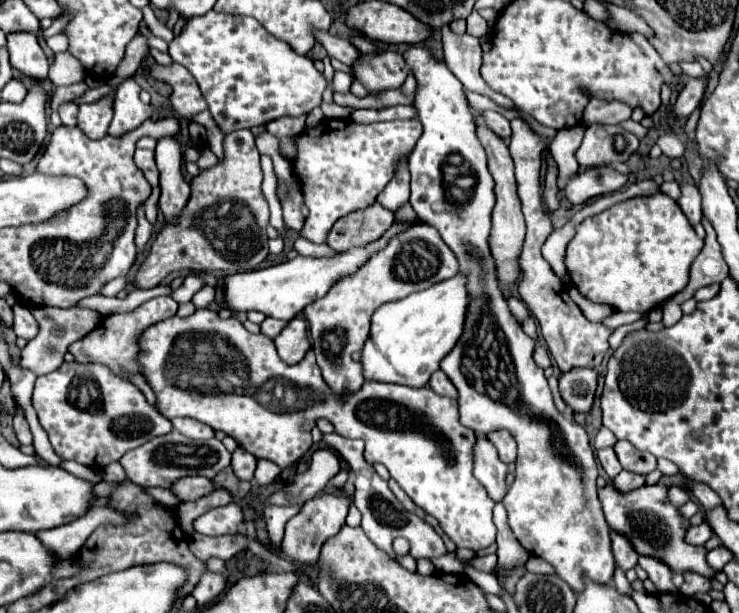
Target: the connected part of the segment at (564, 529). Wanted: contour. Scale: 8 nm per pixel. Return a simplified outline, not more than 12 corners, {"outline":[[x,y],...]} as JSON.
{"outline":[[422,46],[410,204],[470,276],[440,364],[518,442],[518,542],[576,594],[616,564],[588,434],[556,410],[488,248],[464,86]]}

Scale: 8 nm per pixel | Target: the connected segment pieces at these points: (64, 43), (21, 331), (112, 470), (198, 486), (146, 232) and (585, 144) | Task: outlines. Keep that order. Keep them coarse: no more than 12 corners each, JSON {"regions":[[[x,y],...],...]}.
{"regions":[[[68,36],[48,38],[52,52],[68,50]],[[18,303],[13,330],[27,341],[38,334],[38,322],[32,312]],[[120,462],[106,466],[106,482],[122,482],[126,478]],[[204,476],[178,480],[172,490],[180,500],[198,500],[214,490]],[[138,206],[136,248],[138,256],[152,238],[152,224],[144,216],[144,206]],[[590,124],[580,166],[626,162],[638,138],[622,126]]]}

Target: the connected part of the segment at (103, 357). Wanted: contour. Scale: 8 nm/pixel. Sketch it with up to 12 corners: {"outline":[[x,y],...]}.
{"outline":[[170,296],[106,316],[68,352],[130,380],[142,374],[138,338],[174,316]]}

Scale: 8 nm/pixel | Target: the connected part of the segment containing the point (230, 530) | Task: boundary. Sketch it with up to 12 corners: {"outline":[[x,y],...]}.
{"outline":[[238,504],[212,508],[194,522],[206,536],[238,534]]}

